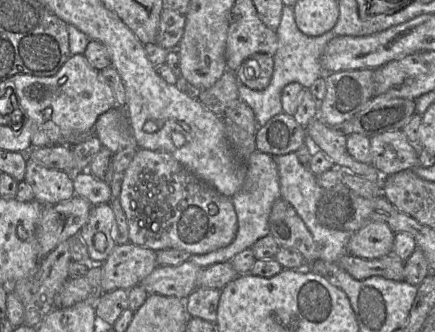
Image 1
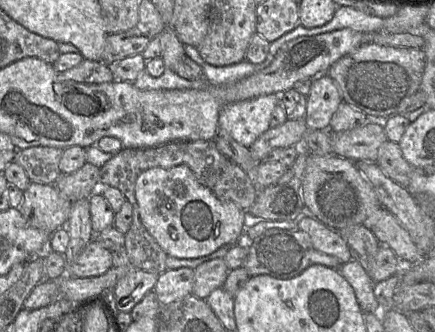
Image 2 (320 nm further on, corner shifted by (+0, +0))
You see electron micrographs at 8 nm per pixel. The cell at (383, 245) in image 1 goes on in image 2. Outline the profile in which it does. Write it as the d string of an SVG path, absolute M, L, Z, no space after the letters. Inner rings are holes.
M299 216L296 228L304 232L310 239L315 250L336 257L341 264L351 260L351 254L346 242L313 216Z

